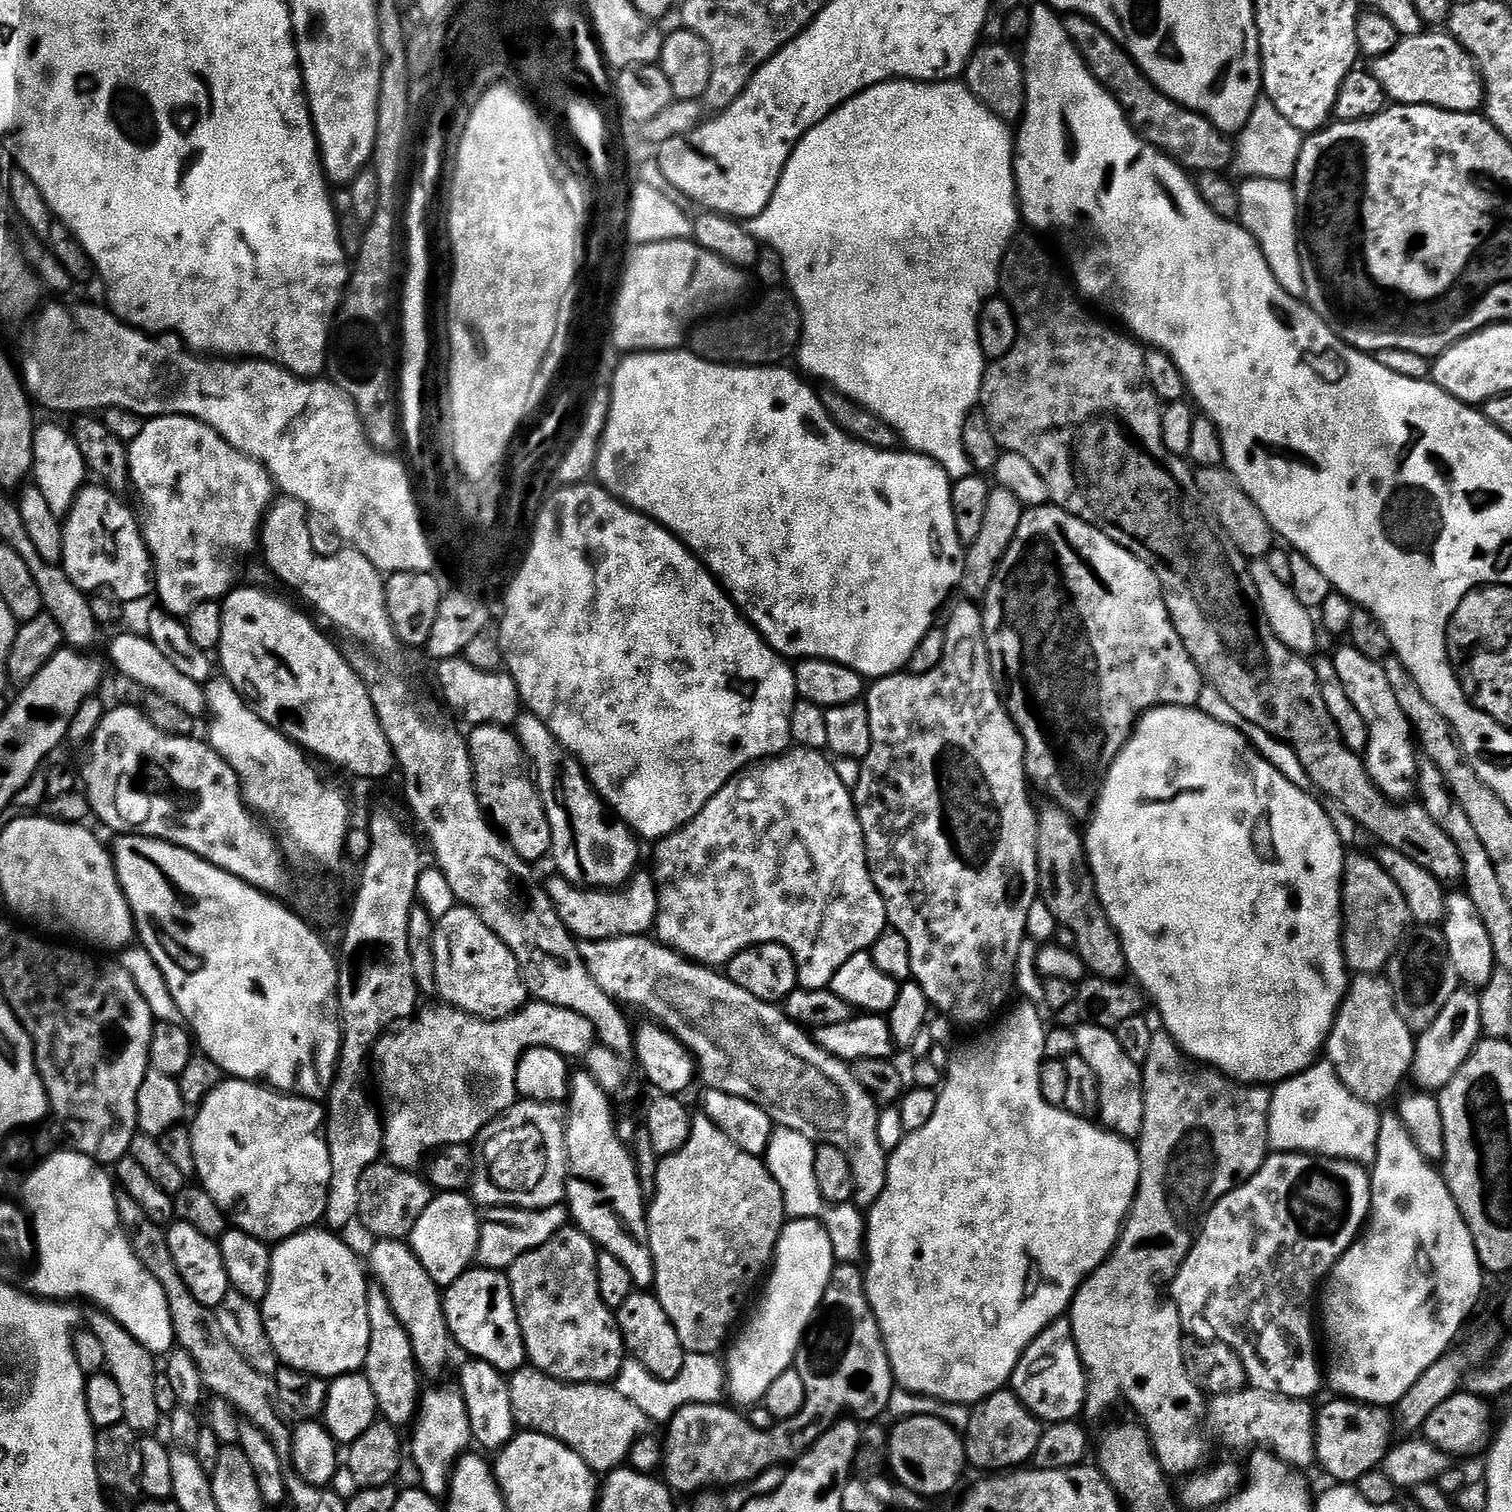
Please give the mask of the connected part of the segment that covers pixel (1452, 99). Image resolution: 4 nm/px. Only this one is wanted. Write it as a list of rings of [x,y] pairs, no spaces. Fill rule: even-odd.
[[[1425,30],[1419,36],[1401,38],[1398,46],[1394,46],[1394,50],[1390,50],[1390,54],[1382,54],[1371,61],[1370,70],[1374,74],[1374,78],[1378,78],[1389,101],[1395,102],[1397,105],[1425,104],[1447,112],[1479,113],[1484,102],[1484,79],[1476,69],[1472,55],[1444,30]]]

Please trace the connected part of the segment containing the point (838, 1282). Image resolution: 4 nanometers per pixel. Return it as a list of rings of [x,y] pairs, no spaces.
[[[837,1263],[836,1269],[832,1271],[826,1294],[822,1294],[816,1318],[804,1334],[804,1343],[800,1345],[794,1367],[798,1374],[802,1374],[802,1383],[806,1386],[806,1402],[802,1410],[794,1414],[794,1418],[779,1421],[770,1430],[752,1428],[747,1418],[741,1413],[739,1416],[738,1413],[731,1412],[736,1411],[731,1407],[724,1408],[723,1403],[690,1404],[679,1408],[667,1422],[668,1437],[663,1437],[662,1440],[663,1483],[676,1494],[699,1494],[713,1487],[712,1480],[716,1484],[732,1484],[731,1486],[751,1484],[766,1470],[788,1466],[799,1460],[816,1443],[817,1438],[845,1414],[860,1422],[876,1422],[881,1419],[883,1412],[889,1411],[894,1391],[892,1367],[886,1354],[882,1330],[864,1289],[864,1273],[857,1265]]]

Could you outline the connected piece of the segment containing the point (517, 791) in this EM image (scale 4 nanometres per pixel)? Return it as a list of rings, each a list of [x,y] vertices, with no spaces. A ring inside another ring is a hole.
[[[478,724],[469,732],[472,733],[467,733],[466,739],[472,759],[472,781],[484,815],[523,860],[537,862],[547,857],[552,851],[550,822],[515,731],[499,724]]]

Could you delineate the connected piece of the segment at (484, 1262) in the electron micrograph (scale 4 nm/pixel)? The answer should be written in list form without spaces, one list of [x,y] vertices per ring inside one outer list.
[[[563,1203],[549,1208],[485,1208],[480,1217],[480,1237],[476,1250],[479,1267],[506,1270],[522,1254],[542,1246],[558,1234],[558,1230],[569,1227],[570,1213]]]

